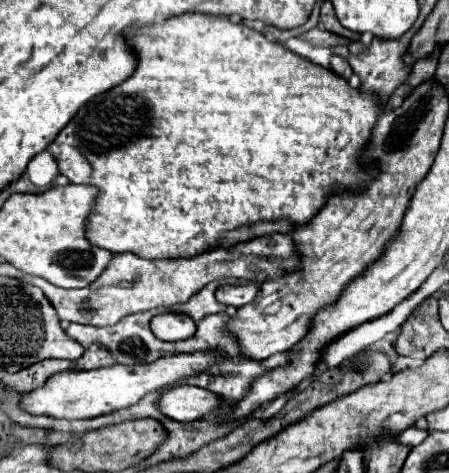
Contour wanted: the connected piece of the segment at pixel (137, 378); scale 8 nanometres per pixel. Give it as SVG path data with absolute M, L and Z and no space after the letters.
M195 352L195 354L179 354L159 358L151 364L135 364L135 366L121 366L115 364L111 368L99 370L81 370L81 372L57 372L51 376L43 386L21 394L21 408L35 416L51 416L51 418L67 418L67 420L81 420L81 418L95 418L109 414L119 408L127 408L139 402L145 394L155 390L165 390L177 380L193 376L205 370L209 364L221 360L217 352Z

